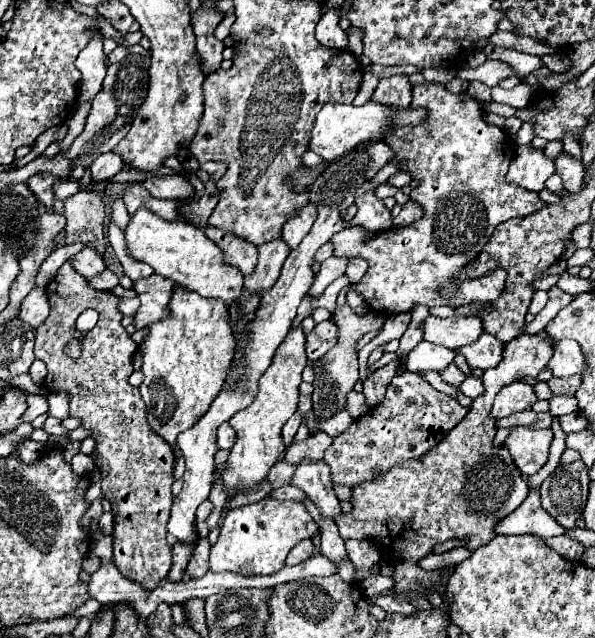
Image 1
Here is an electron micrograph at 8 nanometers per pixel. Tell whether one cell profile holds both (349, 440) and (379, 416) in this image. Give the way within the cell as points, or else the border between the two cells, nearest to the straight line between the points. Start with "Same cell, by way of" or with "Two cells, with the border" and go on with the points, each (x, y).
Same cell, by way of (365, 425)

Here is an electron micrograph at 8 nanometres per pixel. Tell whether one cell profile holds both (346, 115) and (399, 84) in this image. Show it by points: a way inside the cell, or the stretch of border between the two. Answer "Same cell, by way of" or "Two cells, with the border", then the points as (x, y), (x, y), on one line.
Two cells, with the border (371, 99), (373, 100), (373, 102), (379, 103), (382, 107), (391, 107), (393, 110), (404, 111), (408, 107), (410, 107)

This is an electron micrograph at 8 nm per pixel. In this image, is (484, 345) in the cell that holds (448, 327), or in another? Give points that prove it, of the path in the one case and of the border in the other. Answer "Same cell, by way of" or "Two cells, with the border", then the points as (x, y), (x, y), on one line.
Two cells, with the border (455, 350), (467, 346), (467, 344), (472, 344), (484, 331)

